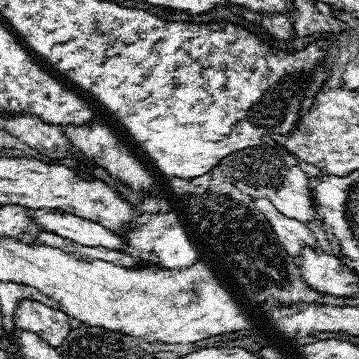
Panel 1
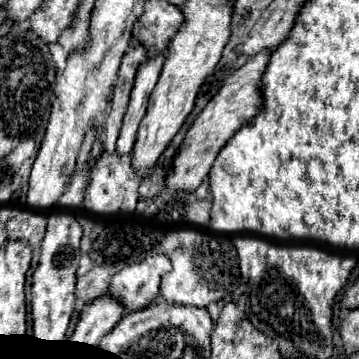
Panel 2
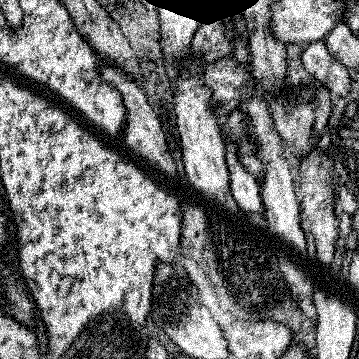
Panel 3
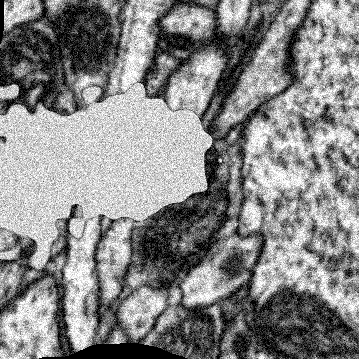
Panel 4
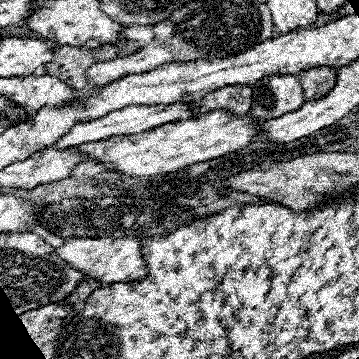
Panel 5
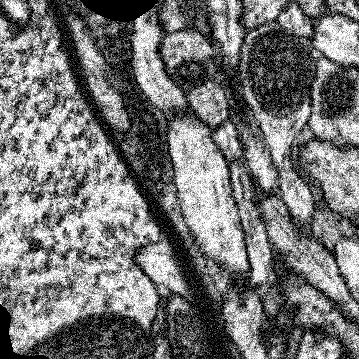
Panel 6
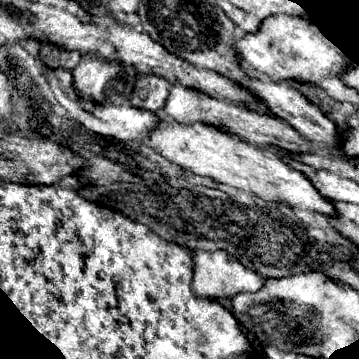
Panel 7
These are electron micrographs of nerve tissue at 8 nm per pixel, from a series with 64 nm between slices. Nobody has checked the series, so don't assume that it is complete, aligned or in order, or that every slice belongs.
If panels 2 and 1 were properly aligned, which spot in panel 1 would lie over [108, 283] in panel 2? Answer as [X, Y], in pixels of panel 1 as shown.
[296, 267]

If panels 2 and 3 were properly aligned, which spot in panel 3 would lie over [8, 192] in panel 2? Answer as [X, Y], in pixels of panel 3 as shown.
[357, 245]

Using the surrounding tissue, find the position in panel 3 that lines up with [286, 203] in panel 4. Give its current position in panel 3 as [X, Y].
[127, 223]

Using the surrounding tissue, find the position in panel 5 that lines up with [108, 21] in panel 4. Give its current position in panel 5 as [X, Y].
[252, 32]

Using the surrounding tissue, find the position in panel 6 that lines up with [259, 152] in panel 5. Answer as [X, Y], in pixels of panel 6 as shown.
[149, 104]

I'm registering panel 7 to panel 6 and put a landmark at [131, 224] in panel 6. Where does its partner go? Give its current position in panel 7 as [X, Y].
[167, 262]

